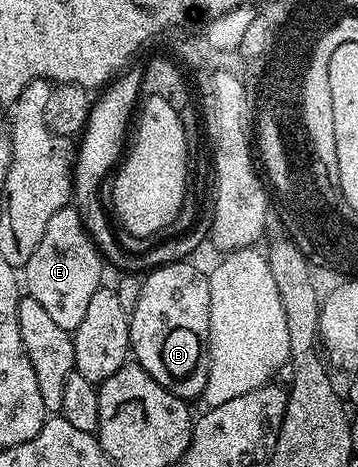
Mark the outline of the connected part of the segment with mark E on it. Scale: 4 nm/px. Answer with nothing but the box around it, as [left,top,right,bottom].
[23,204,102,332]

